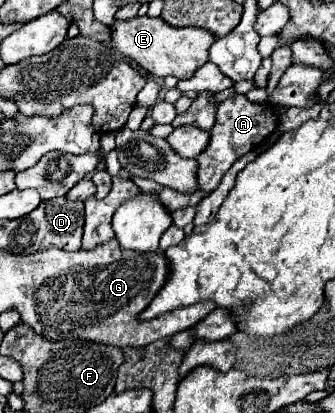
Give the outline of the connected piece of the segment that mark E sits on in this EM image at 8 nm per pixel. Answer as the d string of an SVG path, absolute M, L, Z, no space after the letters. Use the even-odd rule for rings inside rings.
M136 16L126 22L116 22L112 26L112 40L120 54L134 60L152 76L156 78L176 76L178 80L188 80L194 76L196 68L208 62L208 48L216 42L216 36L212 36L204 28L196 28L196 26L172 28L162 18Z

